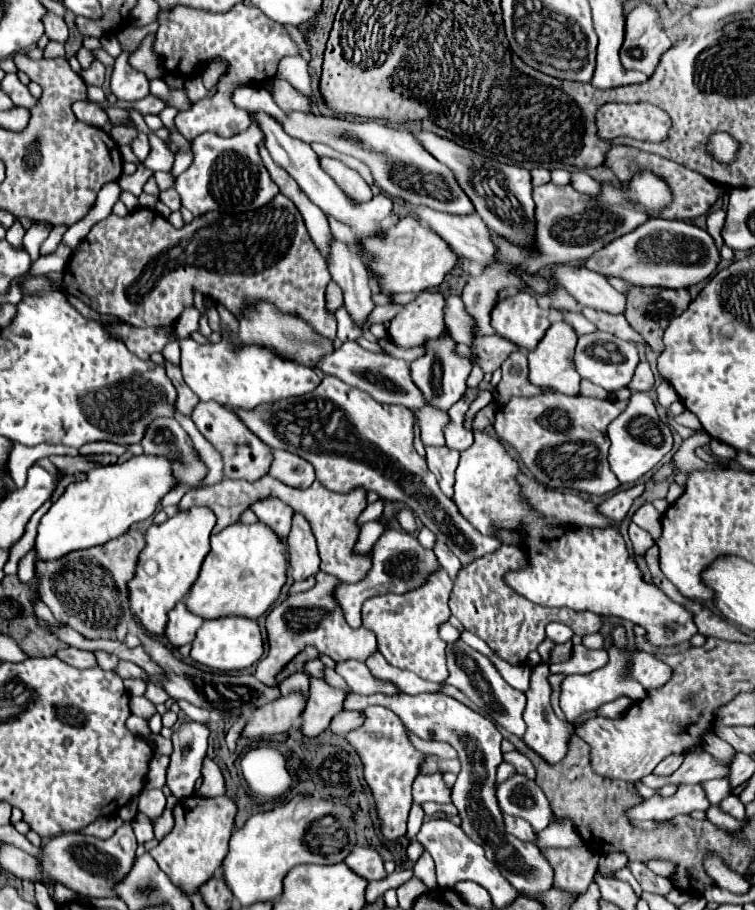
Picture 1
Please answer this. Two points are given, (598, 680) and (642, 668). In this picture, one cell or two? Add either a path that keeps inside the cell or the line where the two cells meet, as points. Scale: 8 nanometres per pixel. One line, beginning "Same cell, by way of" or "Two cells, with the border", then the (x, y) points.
Two cells, with the border (630, 650), (630, 654), (632, 657), (631, 674), (639, 683), (641, 683), (641, 685), (643, 685), (643, 687), (645, 687), (646, 690)

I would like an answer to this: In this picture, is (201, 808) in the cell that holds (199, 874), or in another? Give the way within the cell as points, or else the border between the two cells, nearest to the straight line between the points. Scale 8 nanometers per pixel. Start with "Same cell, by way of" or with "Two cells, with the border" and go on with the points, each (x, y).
Same cell, by way of (207, 843)

